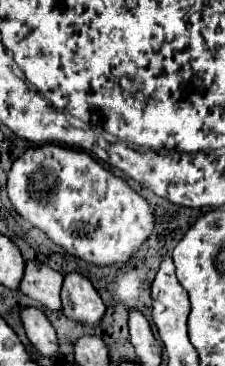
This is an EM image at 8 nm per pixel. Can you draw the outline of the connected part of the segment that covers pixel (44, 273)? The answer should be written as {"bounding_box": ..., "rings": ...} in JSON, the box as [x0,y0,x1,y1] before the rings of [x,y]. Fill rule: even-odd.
{"bounding_box":[20,261,64,311],"rings":[[[26,261],[20,289],[28,297],[40,301],[44,307],[58,311],[58,309],[62,309],[62,303],[60,303],[62,281],[64,281],[64,277],[58,271],[54,271],[52,267],[38,263],[38,261]]]}

